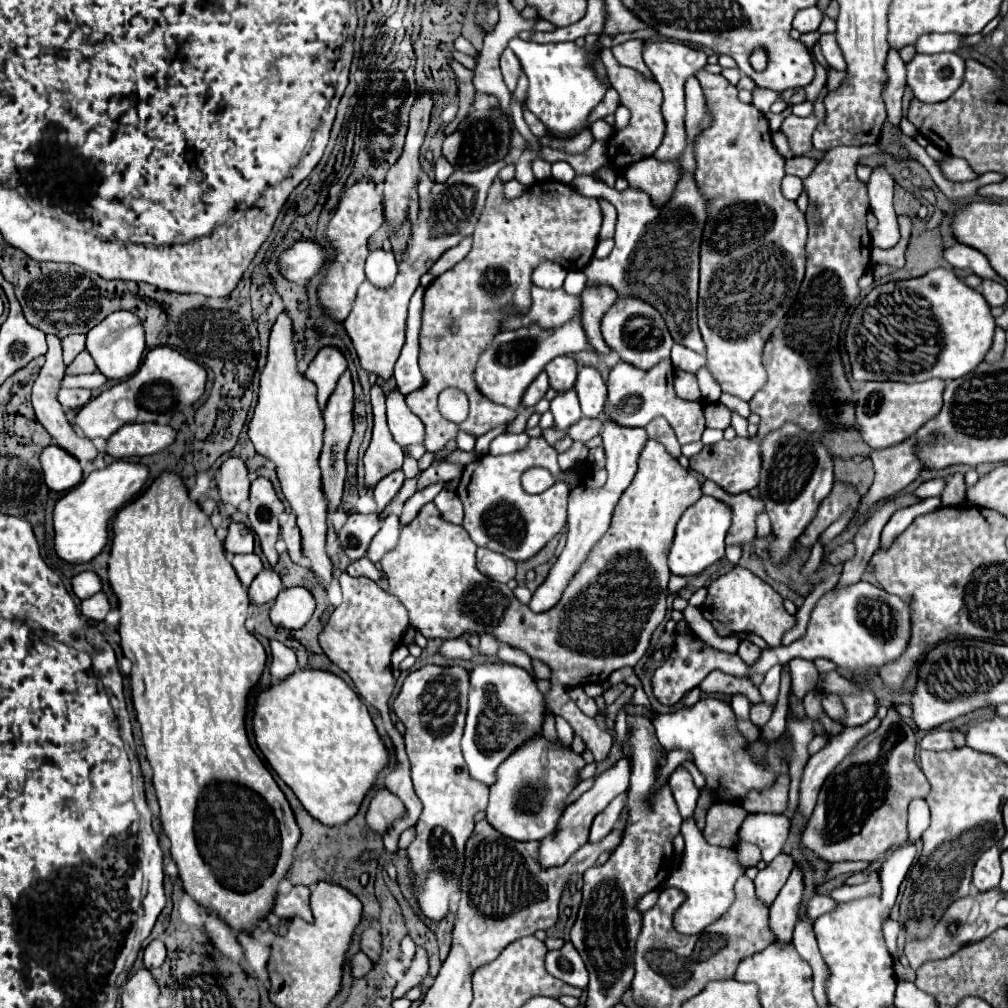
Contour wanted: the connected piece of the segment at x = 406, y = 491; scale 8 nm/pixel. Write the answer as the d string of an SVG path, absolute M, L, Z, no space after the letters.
M413 478L413 480L405 480L401 492L399 492L397 498L395 498L395 504L403 504L407 498L411 498L411 496L415 494L415 482L417 482L417 478Z

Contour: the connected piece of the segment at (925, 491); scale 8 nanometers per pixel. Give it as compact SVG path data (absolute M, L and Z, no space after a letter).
M935 478L935 480L923 482L923 484L915 490L915 496L918 498L941 497L943 488L945 488L943 478Z

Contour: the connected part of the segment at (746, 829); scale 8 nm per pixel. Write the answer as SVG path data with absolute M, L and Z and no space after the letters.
M747 814L739 828L739 840L753 842L761 848L763 860L773 860L789 834L789 820L783 814Z

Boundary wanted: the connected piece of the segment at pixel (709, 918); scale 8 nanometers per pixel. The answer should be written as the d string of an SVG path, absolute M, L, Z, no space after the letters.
M683 820L680 833L685 842L681 866L667 878L667 886L675 886L687 894L683 906L675 912L673 924L681 934L699 934L705 926L721 918L721 914L733 904L735 892L733 886L739 876L745 874L737 860L737 852L729 848L719 848L707 844L702 832L699 831L695 820Z

